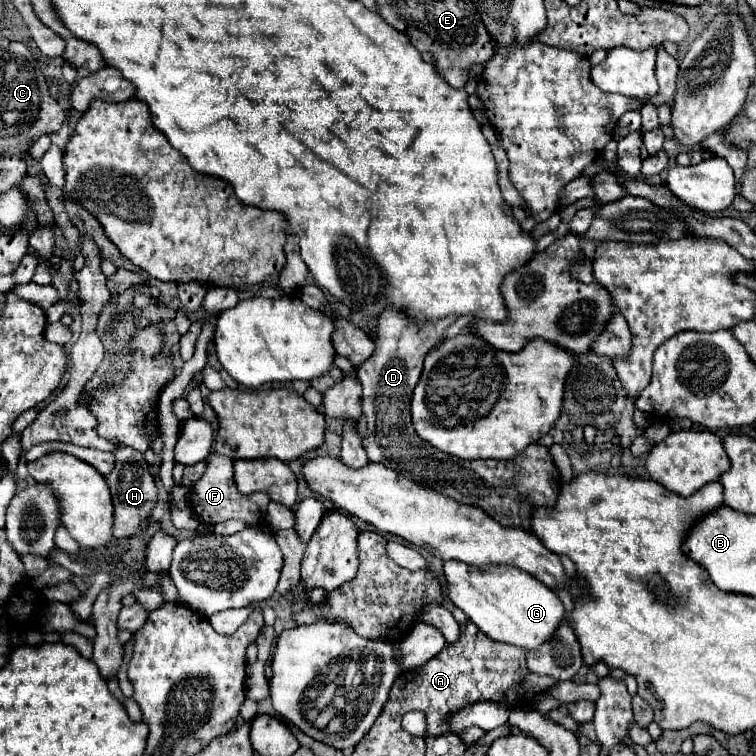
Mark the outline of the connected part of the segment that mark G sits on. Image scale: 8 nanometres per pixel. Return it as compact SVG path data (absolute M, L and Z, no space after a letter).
M447 560L443 572L451 602L463 610L483 634L497 642L527 650L539 648L565 618L565 608L557 594L545 588L537 578L529 578L523 570L513 570L513 566L485 566L485 570L479 570L457 560Z

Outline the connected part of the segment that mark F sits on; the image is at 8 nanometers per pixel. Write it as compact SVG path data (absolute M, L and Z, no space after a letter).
M211 454L211 460L207 464L205 474L201 476L201 480L193 486L193 492L189 494L189 502L191 502L193 512L199 516L199 520L203 524L207 524L207 526L217 524L217 522L225 522L225 520L231 520L231 518L243 520L245 524L253 526L261 518L265 518L269 498L263 492L255 492L255 494L249 494L249 496L239 494L237 488L235 488L235 480L233 480L231 458L225 458L225 456L219 456L219 454Z

